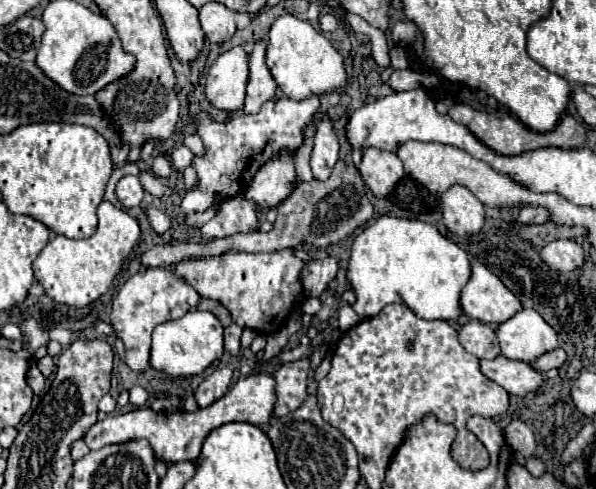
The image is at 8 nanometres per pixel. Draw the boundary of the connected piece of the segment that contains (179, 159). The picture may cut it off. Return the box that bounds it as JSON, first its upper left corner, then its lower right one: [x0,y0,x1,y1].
[169,145,194,173]

